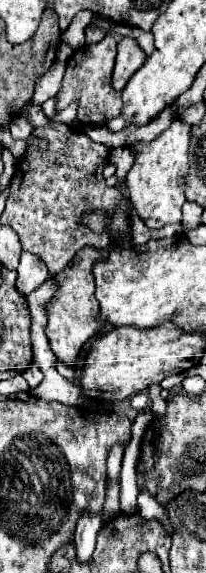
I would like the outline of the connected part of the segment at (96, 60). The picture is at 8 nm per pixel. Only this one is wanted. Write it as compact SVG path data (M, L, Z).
M107 35L103 41L95 45L83 45L81 49L77 49L67 61L63 87L61 93L57 95L57 111L65 109L71 101L79 101L79 123L83 125L99 125L117 117L123 107L123 101L121 93L111 87L115 53L117 53L117 41L111 35Z

